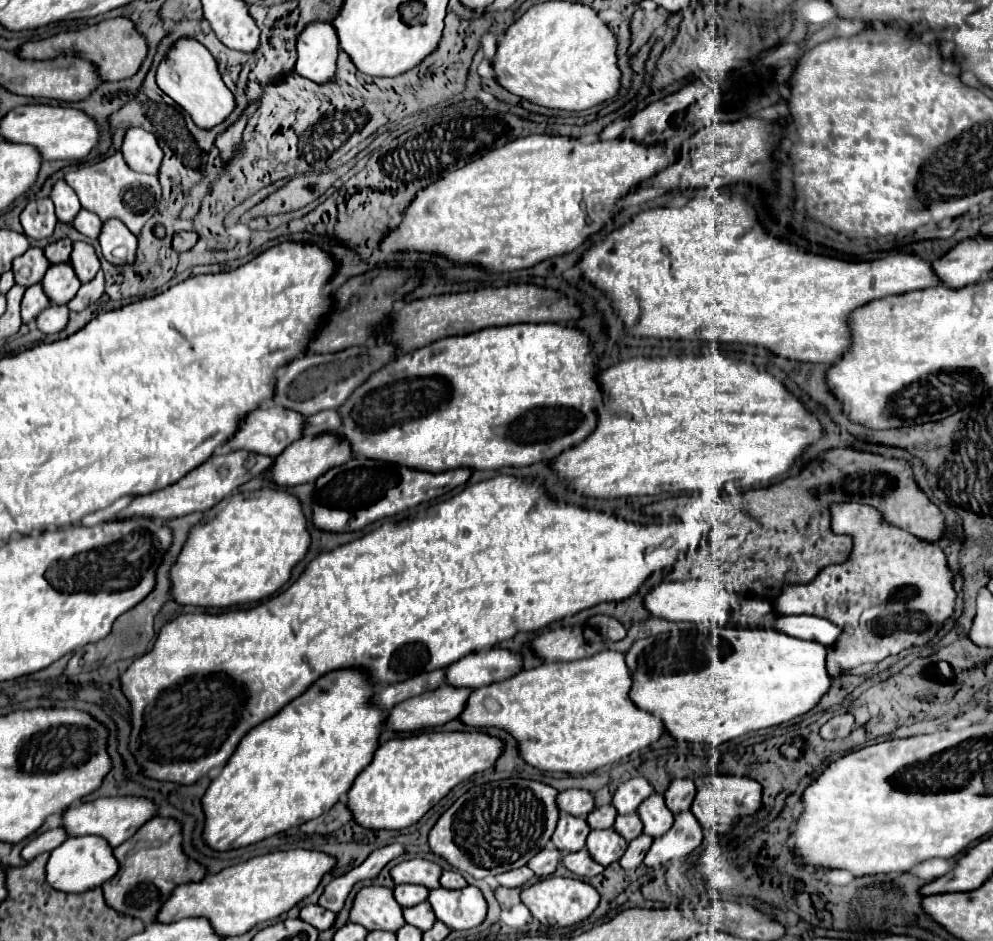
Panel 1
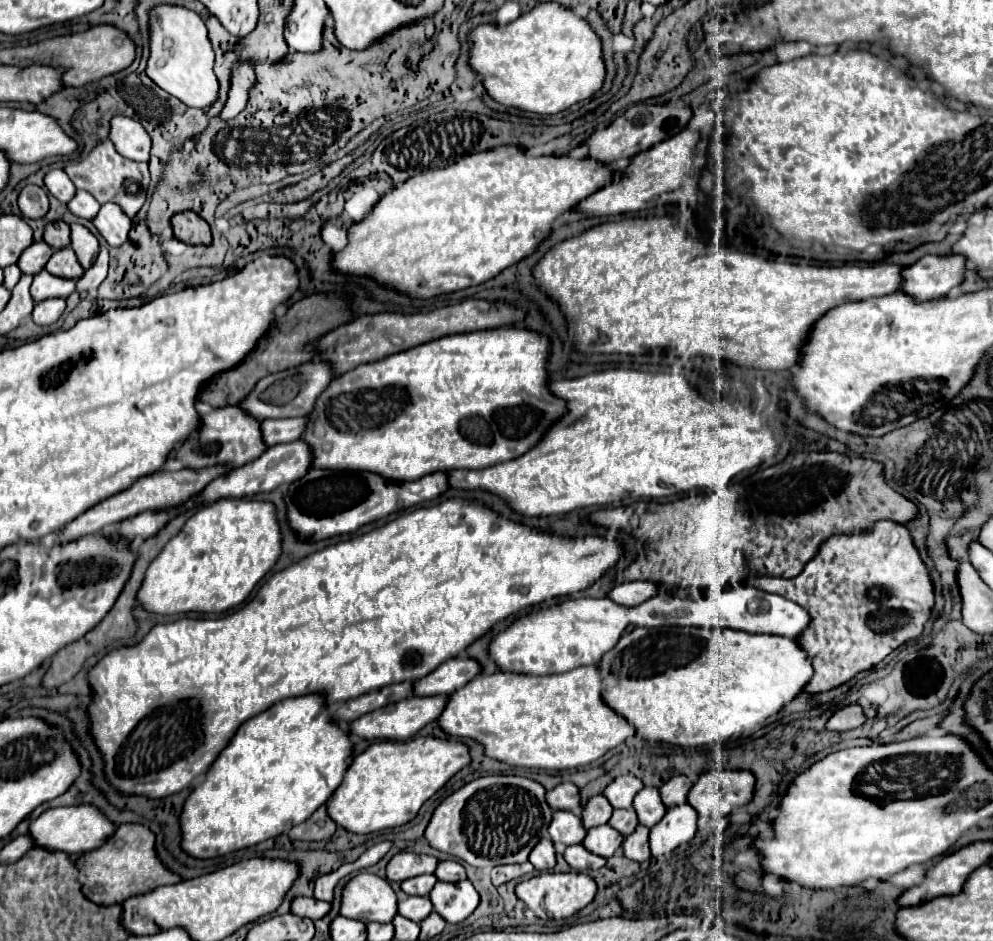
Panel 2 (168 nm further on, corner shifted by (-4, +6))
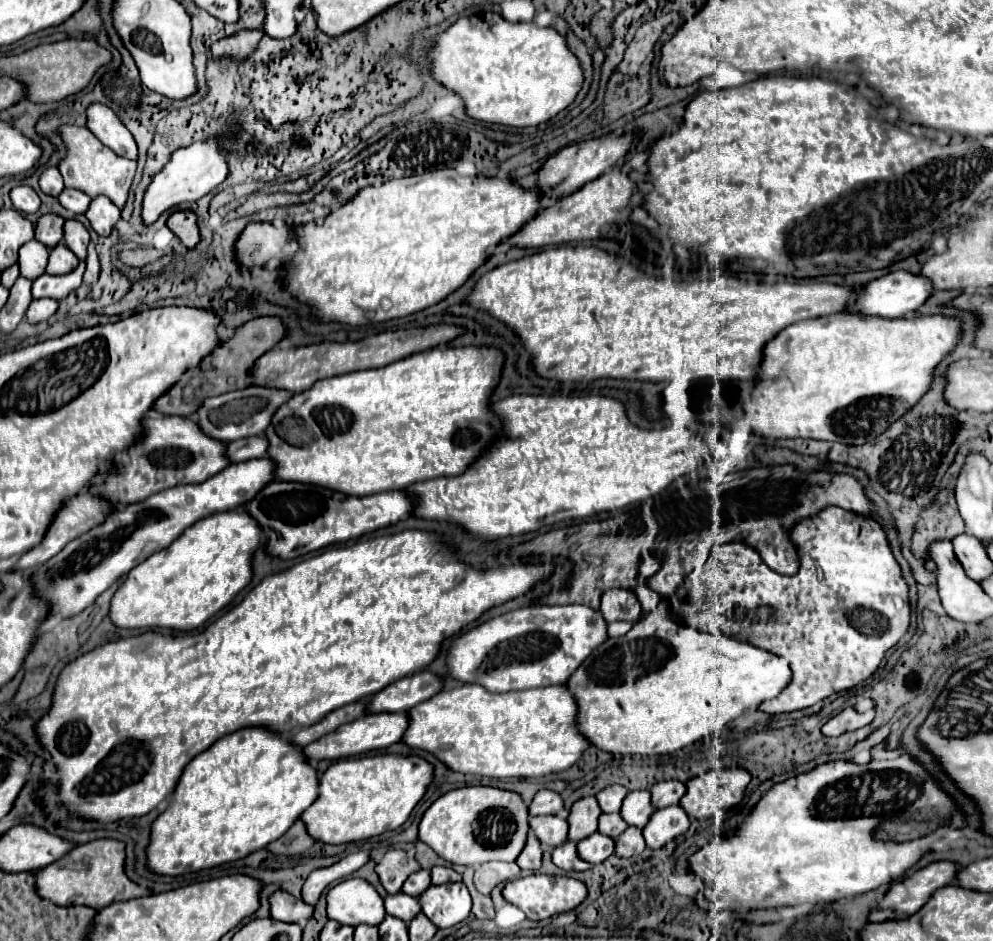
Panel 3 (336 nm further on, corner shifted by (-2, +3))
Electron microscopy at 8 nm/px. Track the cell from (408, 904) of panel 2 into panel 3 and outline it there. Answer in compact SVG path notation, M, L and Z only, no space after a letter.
M395 893L395 895L387 895L385 897L385 909L389 915L409 923L411 919L415 919L421 913L421 905L415 897L405 895L405 893Z

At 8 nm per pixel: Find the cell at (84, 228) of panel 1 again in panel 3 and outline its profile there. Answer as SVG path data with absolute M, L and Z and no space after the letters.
M65 189L65 191L59 195L59 203L61 203L65 209L73 211L75 215L85 215L87 209L89 209L89 205L91 205L91 197L85 195L85 193L79 191L79 189Z

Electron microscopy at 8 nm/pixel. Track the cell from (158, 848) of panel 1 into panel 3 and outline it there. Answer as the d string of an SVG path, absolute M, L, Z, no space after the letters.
M97 839L75 847L63 859L51 863L47 869L37 871L39 893L59 905L89 905L93 909L103 909L115 901L127 901L153 891L133 883L125 873L125 843L117 839Z

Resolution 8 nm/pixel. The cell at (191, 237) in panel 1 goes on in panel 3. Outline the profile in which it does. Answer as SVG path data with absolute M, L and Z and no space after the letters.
M175 211L167 219L167 227L181 239L187 249L195 249L201 243L197 215L193 211Z

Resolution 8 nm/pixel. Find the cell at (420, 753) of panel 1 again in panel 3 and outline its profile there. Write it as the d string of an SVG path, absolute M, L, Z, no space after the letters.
M369 755L335 761L319 779L319 799L301 815L315 839L351 843L401 827L433 783L433 765L421 755Z

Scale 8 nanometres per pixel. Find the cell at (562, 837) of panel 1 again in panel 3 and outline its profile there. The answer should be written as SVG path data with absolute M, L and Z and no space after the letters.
M557 815L531 817L531 829L541 843L547 843L551 847L559 847L559 845L567 843L569 823Z

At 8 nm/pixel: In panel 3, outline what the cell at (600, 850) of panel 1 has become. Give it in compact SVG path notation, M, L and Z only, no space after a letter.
M593 833L589 837L585 837L583 841L577 843L577 851L579 851L579 857L597 865L601 861L605 861L609 855L613 855L615 851L615 841L603 833Z

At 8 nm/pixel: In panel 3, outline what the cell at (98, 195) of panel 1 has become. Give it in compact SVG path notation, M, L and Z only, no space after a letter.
M65 125L59 131L61 131L61 137L67 145L67 157L59 163L59 171L65 179L65 187L79 189L79 191L87 193L91 199L105 195L117 207L123 209L125 203L127 203L127 197L129 197L129 189L131 189L131 183L133 183L135 171L137 171L137 161L123 159L123 157L115 155L87 127Z

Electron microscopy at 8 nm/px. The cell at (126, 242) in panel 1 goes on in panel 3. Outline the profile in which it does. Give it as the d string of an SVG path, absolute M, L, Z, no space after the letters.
M99 197L91 201L91 207L85 213L85 217L91 221L91 227L95 229L97 235L109 237L113 227L121 219L121 209L115 207L107 197Z

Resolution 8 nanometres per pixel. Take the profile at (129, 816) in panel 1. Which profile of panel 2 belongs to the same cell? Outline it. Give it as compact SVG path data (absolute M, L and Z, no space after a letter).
M67 806L67 808L51 808L45 810L39 818L35 818L29 824L29 836L33 836L33 844L37 848L45 850L61 850L69 856L81 854L81 852L91 852L99 848L115 830L115 824L111 824L95 806Z

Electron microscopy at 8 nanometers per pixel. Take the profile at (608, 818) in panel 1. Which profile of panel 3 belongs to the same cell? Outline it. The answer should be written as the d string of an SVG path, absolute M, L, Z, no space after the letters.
M583 797L571 807L569 815L569 839L571 841L581 841L583 837L591 835L597 831L601 807L595 797Z

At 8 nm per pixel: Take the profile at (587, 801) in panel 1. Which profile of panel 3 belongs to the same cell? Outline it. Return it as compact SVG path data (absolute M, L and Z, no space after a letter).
M541 789L533 797L529 811L531 811L531 815L557 815L559 811L563 811L563 797L557 791Z

